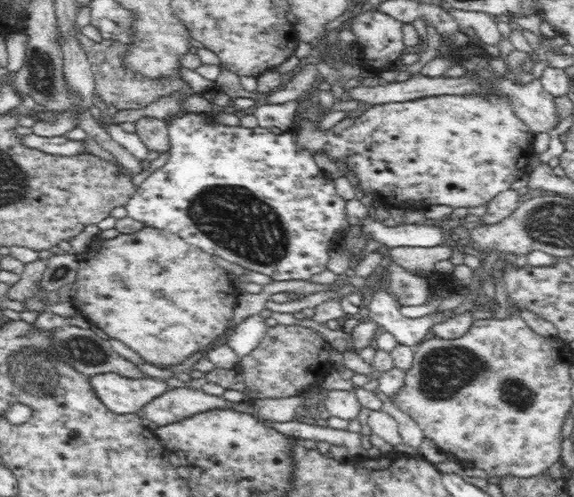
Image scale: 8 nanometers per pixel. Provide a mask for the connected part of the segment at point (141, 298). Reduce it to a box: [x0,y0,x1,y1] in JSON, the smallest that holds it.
[70,227,240,366]

